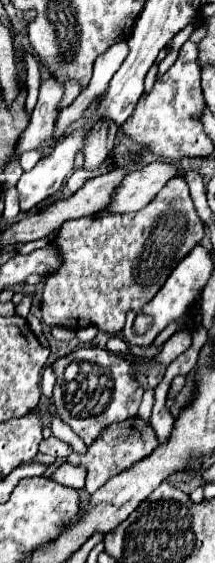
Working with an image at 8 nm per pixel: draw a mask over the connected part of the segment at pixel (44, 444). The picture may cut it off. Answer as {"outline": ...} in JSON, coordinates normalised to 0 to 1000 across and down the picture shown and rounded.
{"outline":[[[228,776],[228,780],[200,780],[200,783],[191,783],[181,801],[191,801],[191,805],[228,805],[228,808],[265,812],[265,815],[274,815],[274,822],[293,822],[293,819],[302,819],[302,808],[312,808],[330,798],[321,798],[321,790],[312,790],[312,787],[293,787],[293,783],[256,780],[256,776]]]}

